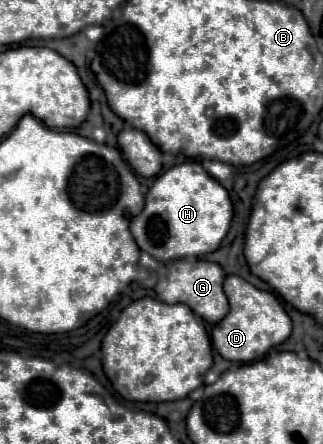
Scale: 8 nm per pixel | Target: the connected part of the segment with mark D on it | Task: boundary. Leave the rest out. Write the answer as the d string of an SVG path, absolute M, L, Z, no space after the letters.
M227 275L223 289L229 299L229 313L211 331L213 345L221 357L229 361L249 363L261 359L271 347L283 343L291 335L291 319L273 293L259 291L237 275Z

